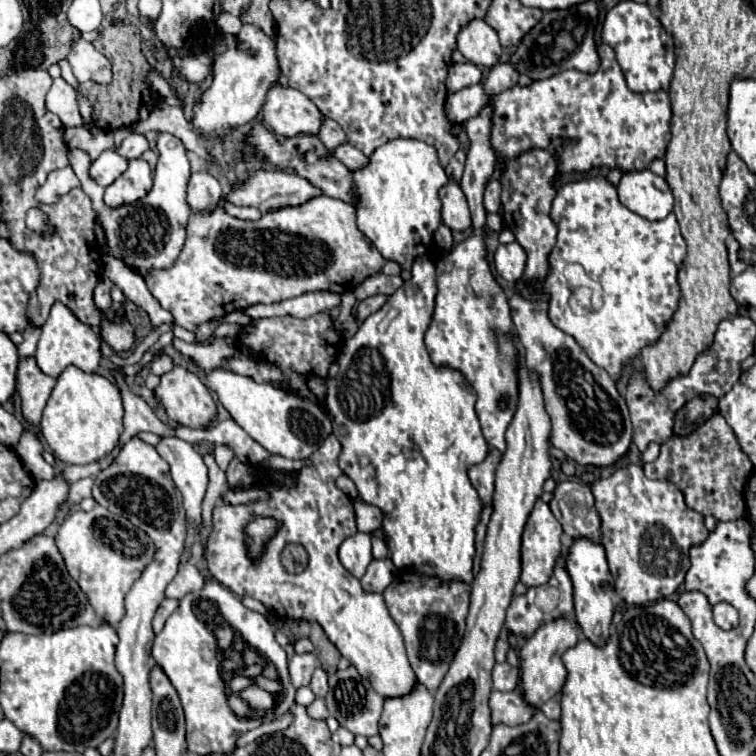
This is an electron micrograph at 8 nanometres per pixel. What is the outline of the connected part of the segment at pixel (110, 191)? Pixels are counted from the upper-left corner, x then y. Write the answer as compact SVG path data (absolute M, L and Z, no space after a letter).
M131 159L127 171L105 189L105 205L117 209L143 199L151 191L151 169L143 159Z

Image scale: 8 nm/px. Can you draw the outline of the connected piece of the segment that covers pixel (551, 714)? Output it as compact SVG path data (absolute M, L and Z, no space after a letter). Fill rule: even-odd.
M557 693L553 699L545 701L545 703L541 705L541 711L543 711L549 719L559 719L559 715L561 715L561 695Z

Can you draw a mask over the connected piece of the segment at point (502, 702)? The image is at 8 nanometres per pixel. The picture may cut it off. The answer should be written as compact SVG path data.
M493 691L489 705L491 705L493 725L497 725L499 721L505 725L521 725L527 723L537 711L533 705L525 701L521 691L509 691L509 693Z

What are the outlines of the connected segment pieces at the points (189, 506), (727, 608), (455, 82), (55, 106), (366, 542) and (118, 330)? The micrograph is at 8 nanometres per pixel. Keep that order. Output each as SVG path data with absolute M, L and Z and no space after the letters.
M161 437L155 449L171 467L173 481L183 495L187 517L201 525L201 501L207 489L207 467L203 457L191 443L179 437Z
M717 603L713 607L713 621L723 631L729 631L729 629L737 627L737 623L739 623L737 621L737 611L729 603Z
M453 63L449 67L449 75L445 79L447 93L451 95L451 93L457 93L457 91L461 91L469 85L475 85L475 83L481 81L481 77L483 75L481 75L481 69L477 65L473 65L473 63L463 63L463 65Z
M63 77L55 79L49 93L47 93L47 109L55 113L65 127L83 125L79 109L77 109L77 97L71 85L65 83Z
M357 533L345 539L339 547L339 559L343 567L357 579L363 577L367 565L371 563L371 535Z
M101 319L99 335L115 353L129 351L135 345L135 327L127 319Z

